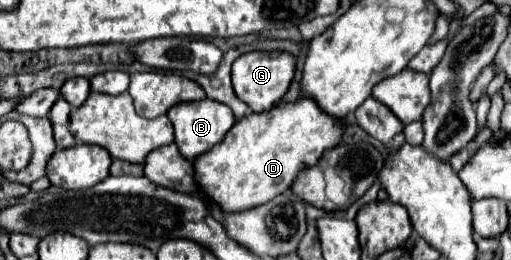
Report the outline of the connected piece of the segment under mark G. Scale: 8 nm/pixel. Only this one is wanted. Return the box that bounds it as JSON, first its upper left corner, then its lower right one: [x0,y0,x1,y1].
[232,50,296,112]

